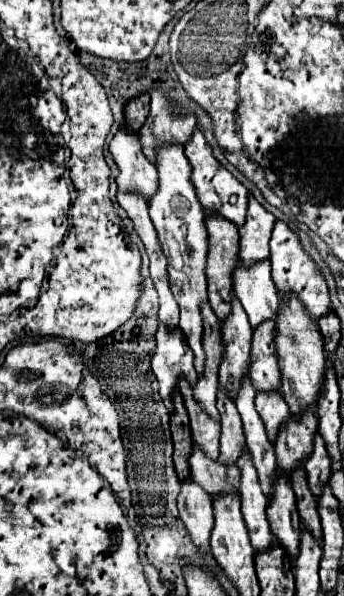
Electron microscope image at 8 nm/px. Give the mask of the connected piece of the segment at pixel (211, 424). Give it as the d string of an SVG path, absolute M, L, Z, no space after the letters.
M182 379L180 381L180 393L184 399L184 405L188 409L190 415L190 429L192 429L192 439L198 447L202 447L202 451L206 451L206 455L210 455L210 459L218 459L218 439L220 439L220 423L210 419L202 407L194 401L192 397L192 389L190 385Z

